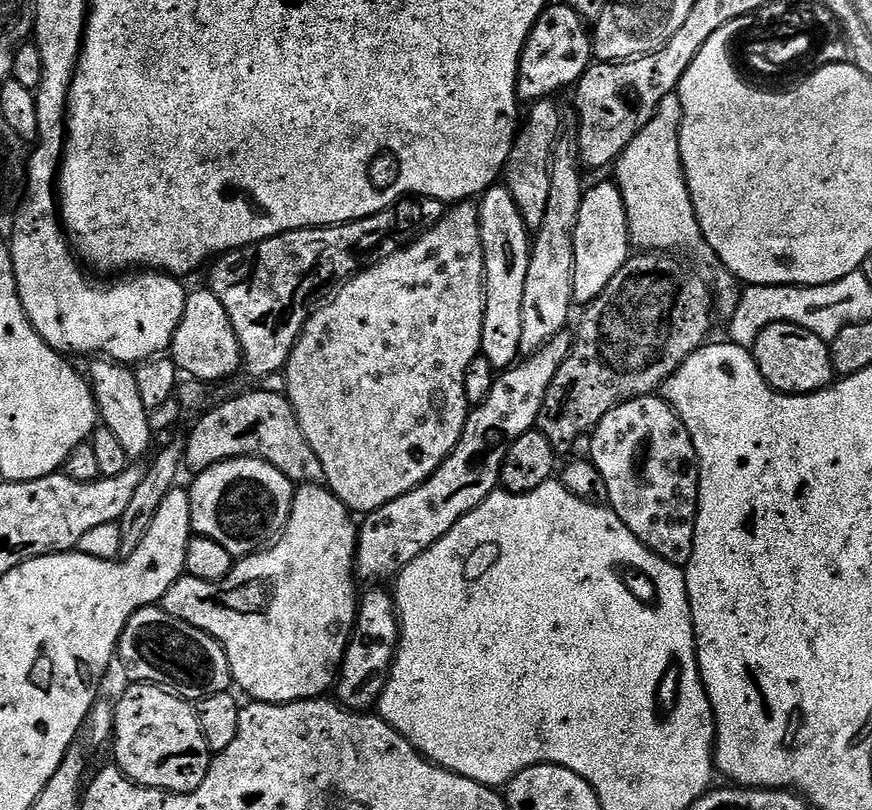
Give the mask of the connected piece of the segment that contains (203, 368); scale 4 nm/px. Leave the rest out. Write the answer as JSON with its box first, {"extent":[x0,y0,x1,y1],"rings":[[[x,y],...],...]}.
{"extent":[170,286,242,380],"rings":[[[204,286],[197,292],[188,292],[186,310],[182,310],[182,322],[178,322],[178,330],[172,336],[170,358],[185,377],[194,380],[224,380],[236,371],[241,371],[242,357],[238,334],[230,322],[230,314],[226,314],[226,306],[218,302],[211,287]]]}

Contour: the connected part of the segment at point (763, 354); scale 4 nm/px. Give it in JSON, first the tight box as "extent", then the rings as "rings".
{"extent":[750,324,834,396],"rings":[[[772,324],[758,334],[757,342],[750,349],[756,360],[762,378],[778,392],[786,392],[789,396],[805,396],[807,392],[821,392],[833,383],[834,373],[830,362],[829,341],[818,338],[818,334],[792,324]]]}

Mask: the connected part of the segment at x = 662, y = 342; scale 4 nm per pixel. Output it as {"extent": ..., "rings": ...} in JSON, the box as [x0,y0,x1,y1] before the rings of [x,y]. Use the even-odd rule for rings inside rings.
{"extent":[536,251,714,450],"rings":[[[641,251],[629,255],[628,261],[610,278],[610,286],[598,294],[593,304],[587,305],[580,316],[580,325],[574,328],[572,349],[554,374],[546,390],[545,401],[537,416],[536,428],[557,450],[568,450],[579,435],[591,433],[614,406],[640,396],[651,396],[677,368],[698,349],[709,343],[708,331],[714,317],[714,292],[696,272],[683,268],[677,257],[662,252]]]}

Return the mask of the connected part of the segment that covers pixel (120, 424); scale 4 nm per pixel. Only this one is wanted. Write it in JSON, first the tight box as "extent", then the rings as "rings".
{"extent":[86,358,154,462],"rings":[[[103,358],[93,359],[89,364],[92,365],[86,368],[86,379],[96,399],[96,411],[103,427],[117,436],[129,461],[140,462],[144,455],[149,455],[148,447],[152,444],[154,433],[150,428],[150,410],[143,404],[138,391],[135,371],[129,365]]]}

